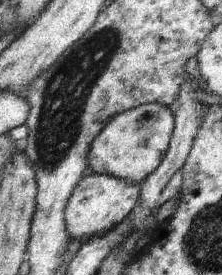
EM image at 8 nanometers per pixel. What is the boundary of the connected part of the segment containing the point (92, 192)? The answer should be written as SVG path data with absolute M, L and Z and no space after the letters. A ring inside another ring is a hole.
M88 172L71 195L66 209L66 228L70 241L87 245L97 236L105 235L129 219L131 212L138 206L142 187L138 183L129 183L126 179L117 179L114 175L93 174Z

